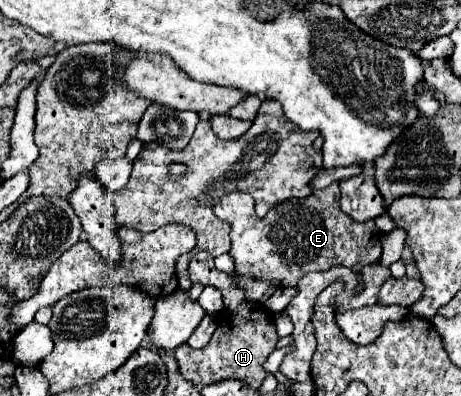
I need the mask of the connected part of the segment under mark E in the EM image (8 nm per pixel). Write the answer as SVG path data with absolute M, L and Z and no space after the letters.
M332 182L324 190L314 190L306 198L286 200L264 218L256 216L252 198L242 192L216 200L214 214L232 226L230 256L234 258L236 274L270 282L276 288L296 286L304 274L332 266L346 266L358 272L382 256L382 232L374 220L360 224L340 210L340 182Z

